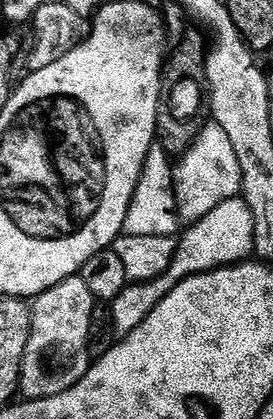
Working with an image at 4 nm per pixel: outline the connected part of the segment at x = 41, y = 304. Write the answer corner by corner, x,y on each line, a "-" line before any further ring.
79,275
66,277
34,298
31,305
31,334
21,359
19,376
19,393
24,398
36,401
61,395
61,391
69,391
69,387
85,376
93,364
93,358
89,355
89,335
96,304
95,296
89,287
85,287

